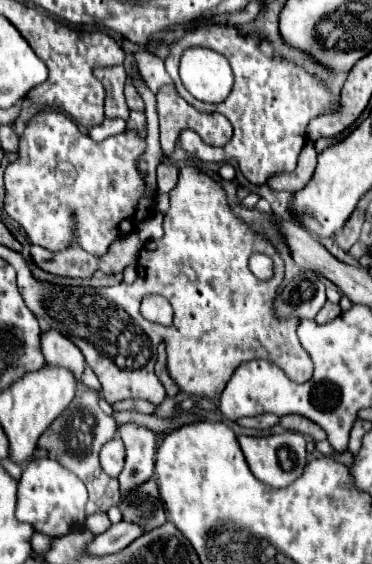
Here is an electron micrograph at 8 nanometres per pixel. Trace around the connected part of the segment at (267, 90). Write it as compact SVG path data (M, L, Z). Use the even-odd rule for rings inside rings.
M220 22L202 24L190 32L186 32L182 38L176 38L170 44L164 64L166 64L168 74L174 80L178 94L190 106L194 106L196 110L202 110L202 112L218 112L218 114L226 116L234 128L232 140L222 148L214 148L214 146L206 144L194 130L184 130L180 136L180 148L202 162L236 160L242 174L254 186L266 184L268 178L276 176L278 172L292 172L296 168L298 154L306 142L308 122L312 118L320 116L324 112L324 108L334 108L334 112L338 112L338 108L340 108L340 98L334 98L322 80L308 74L302 66L294 64L292 60L278 56L272 50L272 44L264 36L240 34L230 24L220 24ZM190 46L212 48L212 50L224 54L226 60L230 62L232 72L234 72L234 88L222 104L204 104L204 102L196 100L192 94L188 94L186 88L182 86L180 76L178 76L178 62L180 62L182 52Z

